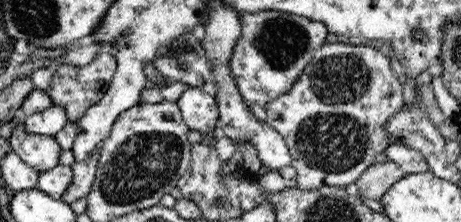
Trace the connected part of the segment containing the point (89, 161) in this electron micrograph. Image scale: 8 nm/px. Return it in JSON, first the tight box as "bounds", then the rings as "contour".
{"bounds":[60,149,99,204],"contour":[[[99,149],[90,153],[83,161],[77,162],[71,166],[73,170],[73,181],[71,185],[65,189],[65,195],[60,199],[66,204],[71,204],[76,199],[83,197],[91,191],[93,181],[95,181],[95,173],[99,165]]]}

